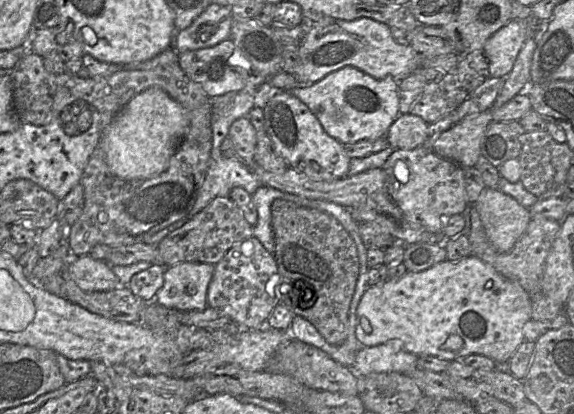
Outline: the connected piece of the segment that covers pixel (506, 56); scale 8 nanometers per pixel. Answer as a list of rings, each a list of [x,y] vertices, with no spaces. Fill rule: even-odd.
[[[512,19],[487,39],[482,52],[488,63],[490,77],[500,77],[505,80],[505,77],[512,70],[518,53],[523,47],[525,41],[539,28],[539,22],[547,21],[534,21],[534,19]]]

